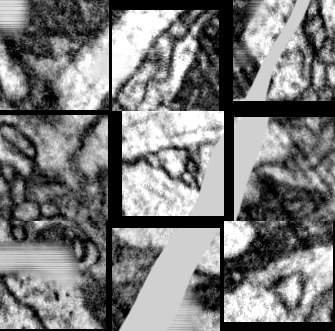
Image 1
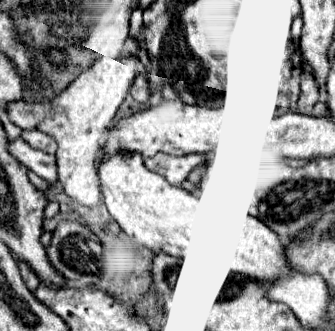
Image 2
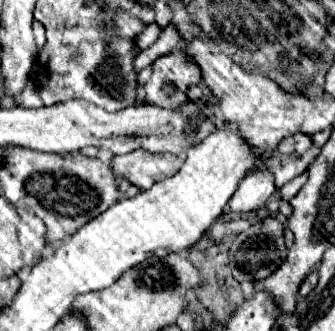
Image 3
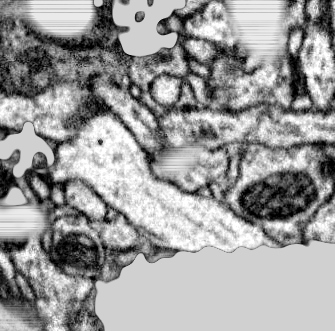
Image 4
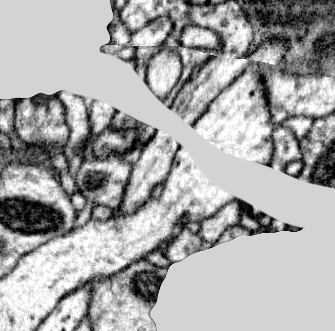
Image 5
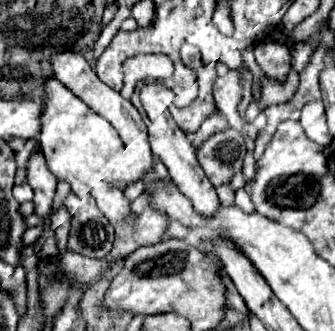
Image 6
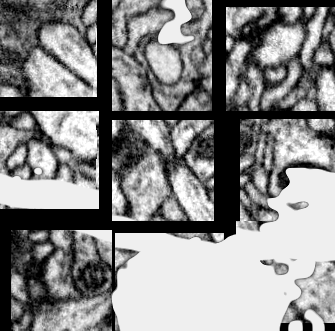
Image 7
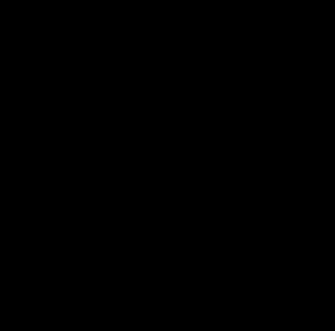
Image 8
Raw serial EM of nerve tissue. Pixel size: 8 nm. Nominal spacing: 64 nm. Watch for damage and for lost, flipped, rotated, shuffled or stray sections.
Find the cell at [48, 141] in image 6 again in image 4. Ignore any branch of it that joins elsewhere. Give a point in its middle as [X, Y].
[105, 155]

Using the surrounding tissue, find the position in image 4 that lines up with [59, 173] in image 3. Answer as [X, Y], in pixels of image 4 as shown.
[275, 173]

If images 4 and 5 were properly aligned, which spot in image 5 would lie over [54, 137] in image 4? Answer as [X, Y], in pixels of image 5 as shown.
[271, 126]

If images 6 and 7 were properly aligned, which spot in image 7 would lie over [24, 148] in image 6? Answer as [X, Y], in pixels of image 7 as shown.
[21, 129]

